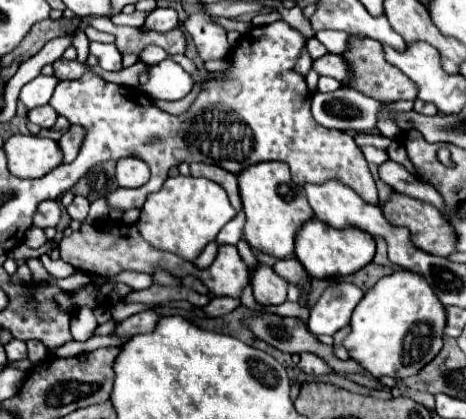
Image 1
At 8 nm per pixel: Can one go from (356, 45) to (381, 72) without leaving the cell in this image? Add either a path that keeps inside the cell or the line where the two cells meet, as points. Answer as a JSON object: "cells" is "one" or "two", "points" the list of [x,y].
{"cells":"one","points":[[373,56]]}

